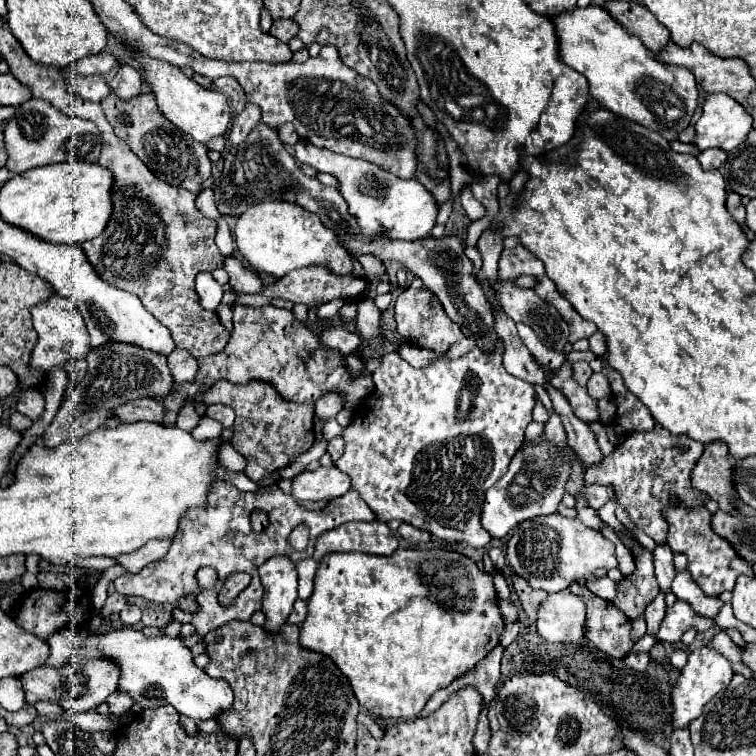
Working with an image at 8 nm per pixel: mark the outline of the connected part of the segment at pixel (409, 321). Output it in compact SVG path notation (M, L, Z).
M419 277L413 279L413 283L397 297L395 303L395 321L397 321L397 333L411 345L415 347L423 347L423 349L431 349L437 353L445 353L449 351L449 347L457 341L461 341L465 335L459 329L457 323L453 323L447 313L443 311L443 305L439 303L439 299L427 291L427 287L423 287L423 281Z

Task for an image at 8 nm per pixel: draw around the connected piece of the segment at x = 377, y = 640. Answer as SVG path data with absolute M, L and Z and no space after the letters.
M397 549L389 557L367 555L367 553L331 553L323 557L319 563L319 569L315 575L315 589L307 605L309 605L309 613L301 625L301 643L309 647L311 651L319 651L335 659L339 669L347 675L361 707L365 707L367 711L383 719L395 719L395 721L417 719L435 691L451 685L455 679L471 671L483 657L487 657L499 645L501 633L505 629L505 621L499 613L499 601L497 601L497 591L493 585L493 575L487 571L481 571L473 559L457 551L447 551L447 549L429 549L429 551L427 549Z

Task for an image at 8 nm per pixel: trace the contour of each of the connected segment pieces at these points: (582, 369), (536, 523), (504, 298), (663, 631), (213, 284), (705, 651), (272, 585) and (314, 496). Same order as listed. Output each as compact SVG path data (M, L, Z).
M577 361L577 363L573 363L573 379L575 379L579 385L587 385L587 381L589 381L591 375L593 375L593 371L591 371L591 367L589 367L587 361Z
M559 513L523 521L507 541L507 561L519 577L533 589L559 593L569 589L575 581L589 579L597 569L617 569L615 545L599 531L585 527L579 519L569 519Z
M499 281L495 289L499 303L513 321L529 325L547 349L559 353L565 351L565 345L569 343L569 327L555 307L537 297L533 289L519 289L513 281Z
M677 601L673 607L667 607L667 613L665 613L665 619L661 623L661 629L657 633L657 637L665 643L679 643L681 641L681 635L687 631L687 629L697 629L699 633L707 631L709 623L707 621L713 621L713 619L707 619L707 617L701 617L697 615L689 603L685 601Z
M199 273L197 275L197 293L201 299L201 305L209 311L215 311L221 305L221 295L223 289L221 285L213 279L211 273Z
M701 647L689 653L687 665L681 669L681 677L671 693L671 703L673 703L673 725L675 727L687 727L693 719L697 719L703 711L703 707L719 693L723 691L733 677L731 663L715 649L711 647Z
M271 557L259 567L259 575L265 587L263 613L267 621L263 629L269 635L277 635L297 599L297 571L287 557Z
M319 467L317 471L305 471L293 477L293 495L297 499L331 501L345 495L351 489L351 477L333 467Z

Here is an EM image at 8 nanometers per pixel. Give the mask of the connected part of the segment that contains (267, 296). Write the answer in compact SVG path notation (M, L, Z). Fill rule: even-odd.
M305 267L305 269L295 269L291 273L287 273L283 279L277 279L275 283L267 285L261 289L261 293L255 293L255 295L249 295L249 293L237 293L237 299L231 303L233 305L247 305L247 307L265 307L265 305L271 305L273 299L287 299L287 301L293 301L293 303L303 303L307 307L311 305L321 305L321 303L327 303L331 299L345 299L345 301L351 301L351 299L361 299L365 295L365 287L367 287L367 281L361 279L361 277L355 277L355 275L343 275L343 277L335 277L331 275L331 271L327 271L325 267Z

